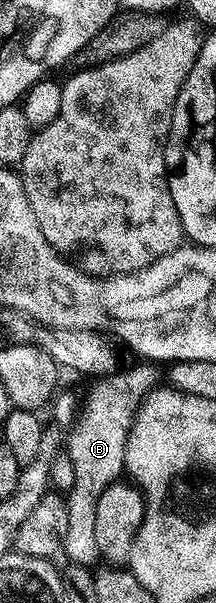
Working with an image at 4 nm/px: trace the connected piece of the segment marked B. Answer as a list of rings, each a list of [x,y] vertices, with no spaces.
[[[154,362],[147,363],[146,368],[134,369],[130,377],[123,380],[122,384],[110,384],[114,382],[100,382],[90,394],[71,429],[72,434],[68,440],[68,456],[72,466],[74,480],[72,492],[67,493],[66,505],[68,506],[68,529],[65,540],[62,543],[63,555],[69,563],[93,567],[95,561],[99,561],[99,546],[96,541],[96,505],[100,495],[112,483],[115,483],[125,471],[127,439],[130,436],[131,426],[137,419],[138,408],[142,401],[156,388],[164,378],[163,369]]]

